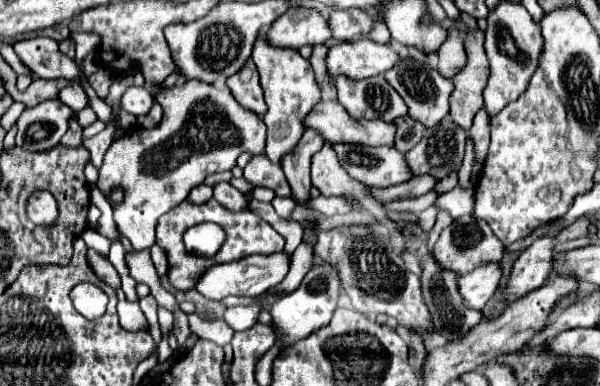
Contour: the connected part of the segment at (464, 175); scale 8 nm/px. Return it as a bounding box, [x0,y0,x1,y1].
[458,138,475,188]

